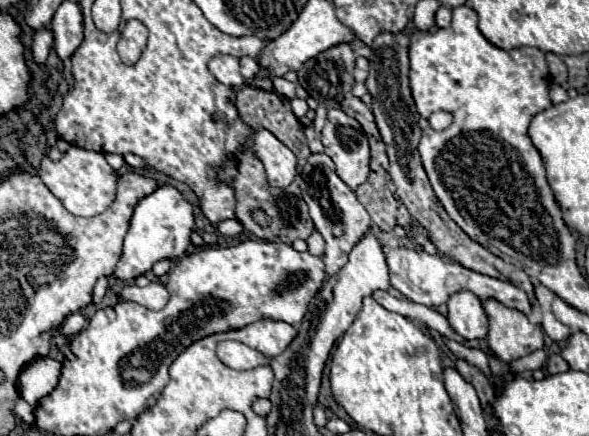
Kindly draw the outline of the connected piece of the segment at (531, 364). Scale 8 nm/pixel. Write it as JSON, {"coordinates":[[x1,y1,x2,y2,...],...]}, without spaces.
{"coordinates":[[537,350,537,352,529,354,529,356,523,356,521,360,511,362,511,368,513,368,515,372,523,372,523,370,539,370,539,368,545,366,545,362,547,362,545,350]]}

